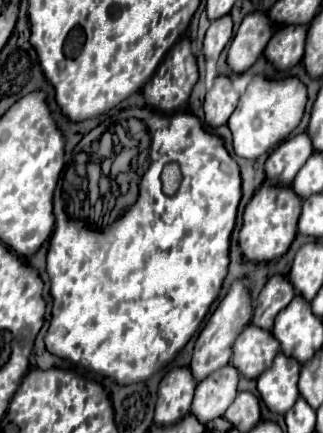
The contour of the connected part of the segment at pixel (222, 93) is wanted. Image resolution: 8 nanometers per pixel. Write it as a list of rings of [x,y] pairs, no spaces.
[[[218,76],[212,90],[206,94],[206,100],[204,100],[206,122],[212,128],[228,124],[232,110],[236,110],[238,98],[240,98],[240,94],[234,90],[232,82],[226,76]]]

